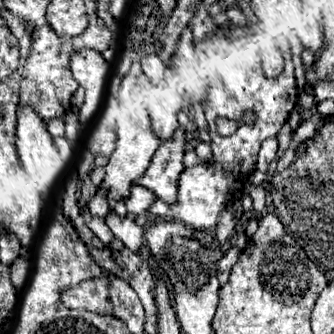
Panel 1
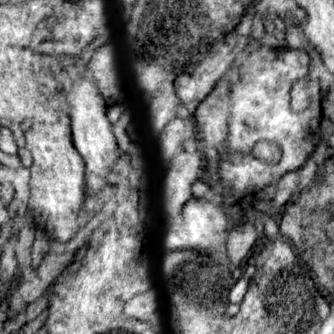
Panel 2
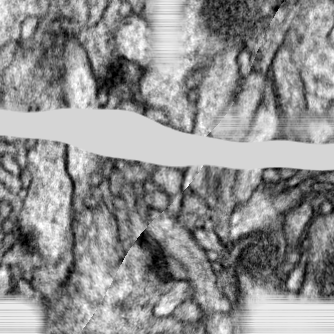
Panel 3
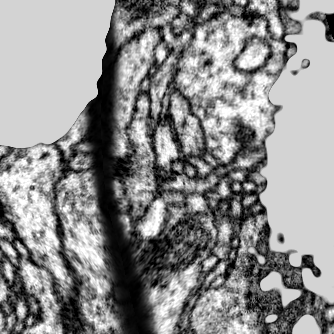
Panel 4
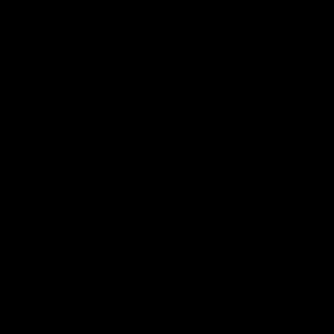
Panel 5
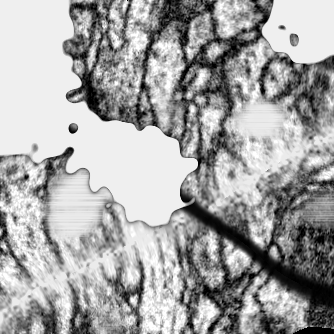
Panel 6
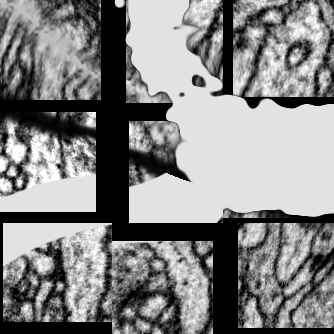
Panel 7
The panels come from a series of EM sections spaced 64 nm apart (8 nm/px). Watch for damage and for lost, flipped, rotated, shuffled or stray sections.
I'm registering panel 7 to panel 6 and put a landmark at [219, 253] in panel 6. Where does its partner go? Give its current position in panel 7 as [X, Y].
[271, 267]

